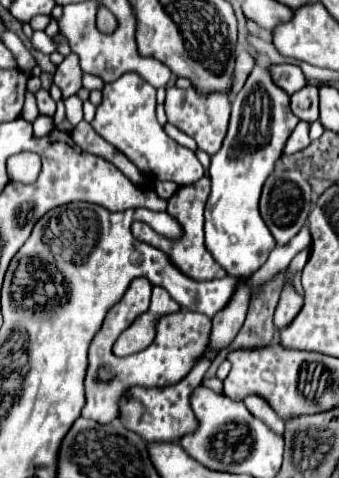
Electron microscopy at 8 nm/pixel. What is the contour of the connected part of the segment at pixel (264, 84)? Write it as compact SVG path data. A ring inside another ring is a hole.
M257 64L231 104L233 110L225 142L221 150L211 156L211 194L205 206L205 248L229 276L239 280L239 284L237 294L233 294L229 300L229 306L213 316L211 342L207 350L223 350L233 342L245 322L251 302L247 280L265 264L269 252L277 246L267 224L259 216L259 196L267 176L273 172L273 166L283 152L289 134L299 122L299 118L289 110L289 94L273 84L267 68Z

